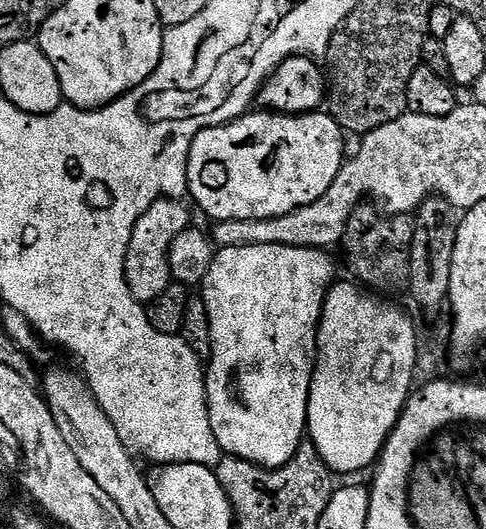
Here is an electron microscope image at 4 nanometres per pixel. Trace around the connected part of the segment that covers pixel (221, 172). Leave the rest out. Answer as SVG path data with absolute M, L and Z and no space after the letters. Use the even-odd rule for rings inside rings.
M259 109L231 123L210 127L193 137L193 145L189 149L187 189L190 198L195 198L196 205L211 221L272 219L293 213L317 201L317 197L321 197L325 189L333 185L345 162L343 138L343 128L337 125L330 113L281 115Z

